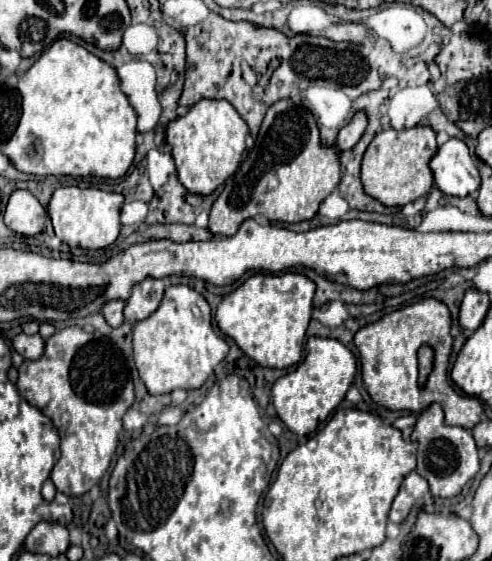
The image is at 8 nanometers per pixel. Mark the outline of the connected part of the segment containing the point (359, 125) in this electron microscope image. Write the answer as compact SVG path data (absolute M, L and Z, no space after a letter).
M357 112L353 116L353 120L345 128L341 128L339 138L337 138L337 146L355 146L359 142L359 138L361 138L365 126L367 126L365 112Z

